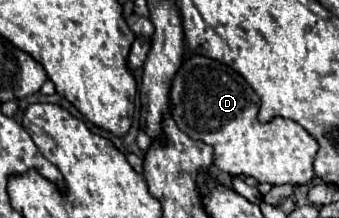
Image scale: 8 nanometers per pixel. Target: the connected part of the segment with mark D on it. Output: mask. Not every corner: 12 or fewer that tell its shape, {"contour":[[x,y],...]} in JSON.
{"contour":[[194,54],[170,88],[176,126],[230,176],[308,186],[318,142],[260,124],[230,66]]}

